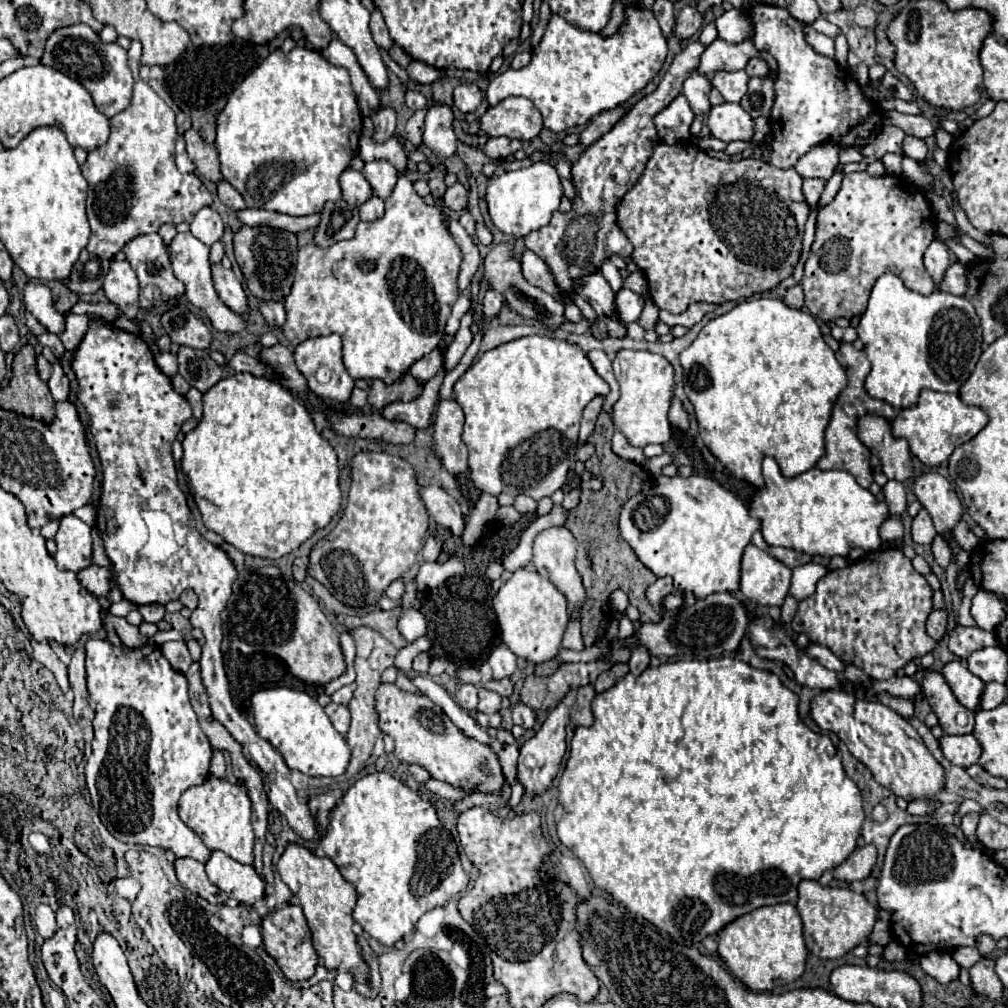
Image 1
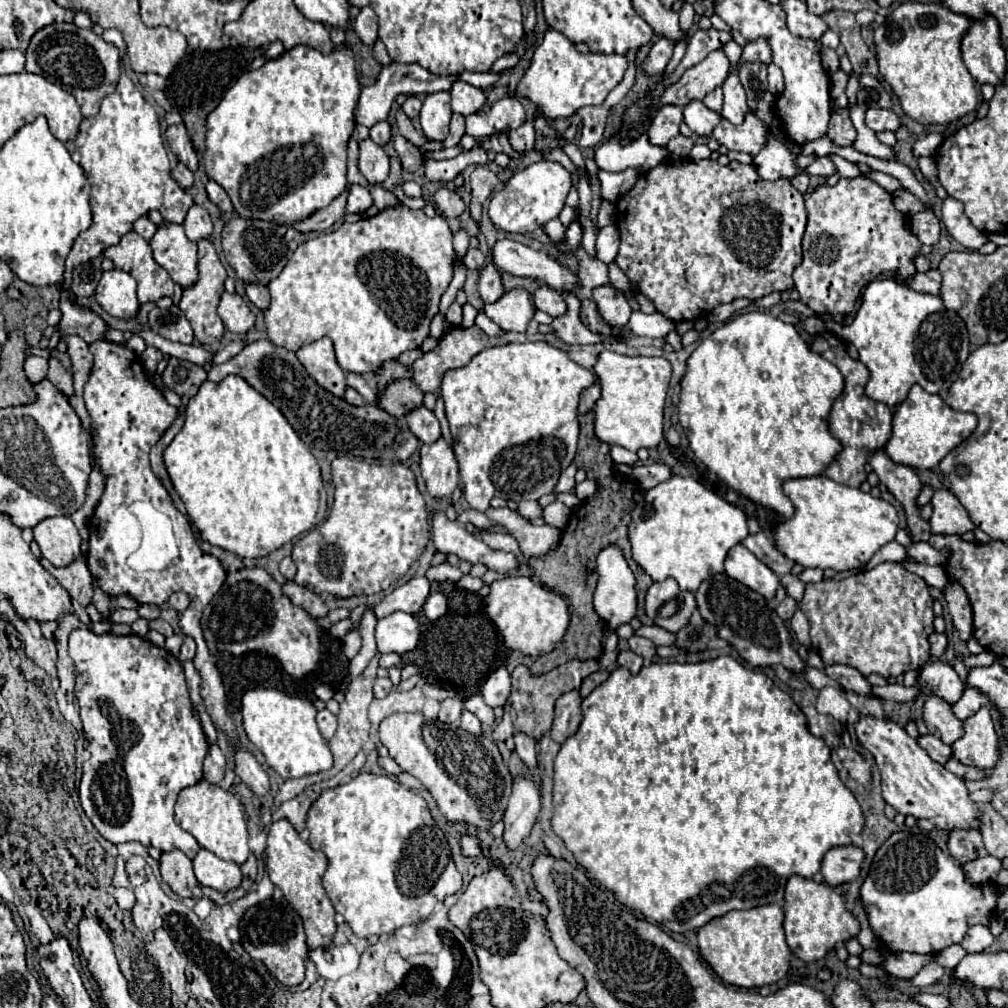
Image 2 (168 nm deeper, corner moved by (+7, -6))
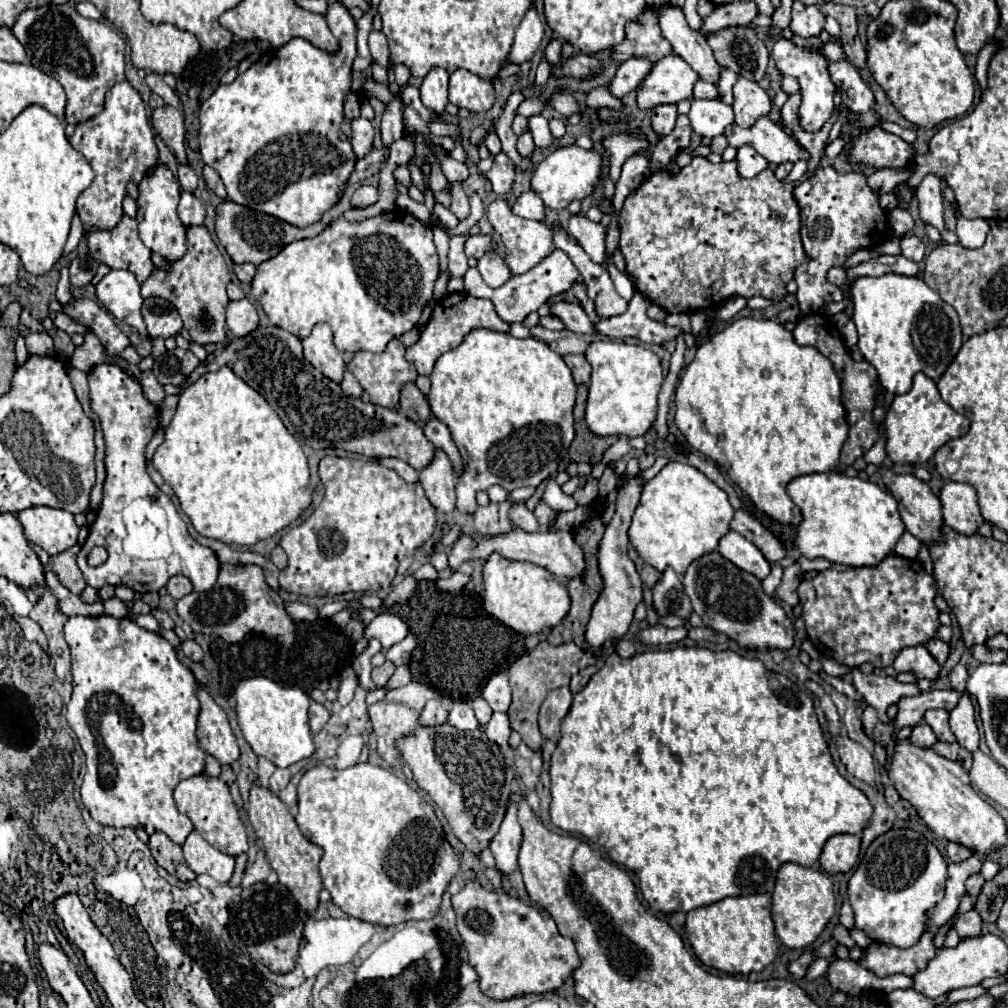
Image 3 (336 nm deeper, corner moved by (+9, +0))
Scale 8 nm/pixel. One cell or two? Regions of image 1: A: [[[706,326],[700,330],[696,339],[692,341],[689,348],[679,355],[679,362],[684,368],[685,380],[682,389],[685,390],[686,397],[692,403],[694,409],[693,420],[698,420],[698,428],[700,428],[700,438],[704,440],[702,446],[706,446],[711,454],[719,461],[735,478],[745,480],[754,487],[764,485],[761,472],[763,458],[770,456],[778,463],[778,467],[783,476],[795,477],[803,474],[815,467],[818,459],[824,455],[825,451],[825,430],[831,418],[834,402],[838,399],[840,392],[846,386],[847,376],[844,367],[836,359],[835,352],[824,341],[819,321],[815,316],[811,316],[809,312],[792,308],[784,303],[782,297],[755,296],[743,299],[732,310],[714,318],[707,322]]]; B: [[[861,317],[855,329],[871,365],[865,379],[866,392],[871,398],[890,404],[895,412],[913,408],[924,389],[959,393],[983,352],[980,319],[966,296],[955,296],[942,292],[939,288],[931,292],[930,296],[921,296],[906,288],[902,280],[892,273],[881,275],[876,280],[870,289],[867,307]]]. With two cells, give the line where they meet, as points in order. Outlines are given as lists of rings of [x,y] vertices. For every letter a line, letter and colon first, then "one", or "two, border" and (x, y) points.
A: one
B: one

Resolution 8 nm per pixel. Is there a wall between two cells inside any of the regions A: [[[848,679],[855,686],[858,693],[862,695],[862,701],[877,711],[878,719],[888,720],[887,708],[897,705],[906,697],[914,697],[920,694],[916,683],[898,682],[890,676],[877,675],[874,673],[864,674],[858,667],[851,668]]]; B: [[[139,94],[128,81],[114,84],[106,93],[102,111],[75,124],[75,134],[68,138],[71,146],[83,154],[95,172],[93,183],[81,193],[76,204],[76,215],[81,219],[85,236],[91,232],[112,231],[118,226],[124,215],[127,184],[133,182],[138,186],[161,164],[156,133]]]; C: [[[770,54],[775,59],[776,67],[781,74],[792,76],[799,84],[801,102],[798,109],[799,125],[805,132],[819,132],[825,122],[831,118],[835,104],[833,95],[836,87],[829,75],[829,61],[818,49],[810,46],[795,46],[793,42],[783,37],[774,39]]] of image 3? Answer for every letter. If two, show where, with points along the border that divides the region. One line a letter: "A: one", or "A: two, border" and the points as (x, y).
A: one
B: one
C: one

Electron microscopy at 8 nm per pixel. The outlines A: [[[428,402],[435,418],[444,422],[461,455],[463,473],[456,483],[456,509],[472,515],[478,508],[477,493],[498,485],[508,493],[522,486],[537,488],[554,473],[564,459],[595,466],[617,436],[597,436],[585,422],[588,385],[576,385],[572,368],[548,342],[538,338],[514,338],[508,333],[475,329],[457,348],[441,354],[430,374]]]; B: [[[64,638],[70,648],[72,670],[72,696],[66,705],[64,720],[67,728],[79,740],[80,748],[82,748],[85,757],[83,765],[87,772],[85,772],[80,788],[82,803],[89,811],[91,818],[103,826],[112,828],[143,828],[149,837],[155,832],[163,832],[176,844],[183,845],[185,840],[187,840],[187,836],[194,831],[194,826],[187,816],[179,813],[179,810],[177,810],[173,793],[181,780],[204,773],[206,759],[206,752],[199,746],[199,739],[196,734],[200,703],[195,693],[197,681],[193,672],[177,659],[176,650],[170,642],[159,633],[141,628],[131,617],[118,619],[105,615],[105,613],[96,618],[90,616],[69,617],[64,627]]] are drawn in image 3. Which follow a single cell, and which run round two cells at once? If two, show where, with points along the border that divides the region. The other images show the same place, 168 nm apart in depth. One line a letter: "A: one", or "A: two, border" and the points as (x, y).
A: two, border (578, 385), (572, 412), (574, 418), (574, 437), (568, 448), (567, 456), (569, 458)
B: one

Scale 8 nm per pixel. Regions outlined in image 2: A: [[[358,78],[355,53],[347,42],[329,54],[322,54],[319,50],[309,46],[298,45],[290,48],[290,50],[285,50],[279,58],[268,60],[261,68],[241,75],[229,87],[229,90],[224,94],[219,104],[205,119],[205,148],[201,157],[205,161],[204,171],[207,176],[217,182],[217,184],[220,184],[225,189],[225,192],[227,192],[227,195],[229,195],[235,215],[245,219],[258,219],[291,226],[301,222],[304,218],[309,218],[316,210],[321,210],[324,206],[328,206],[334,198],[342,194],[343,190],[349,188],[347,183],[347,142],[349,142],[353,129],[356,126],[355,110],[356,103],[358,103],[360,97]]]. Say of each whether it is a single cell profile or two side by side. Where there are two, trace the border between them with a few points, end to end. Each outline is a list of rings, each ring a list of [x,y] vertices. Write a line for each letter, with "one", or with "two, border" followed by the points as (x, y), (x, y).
A: one

